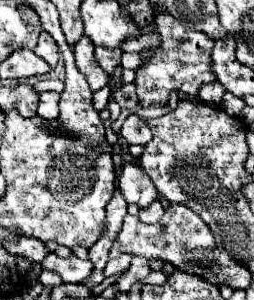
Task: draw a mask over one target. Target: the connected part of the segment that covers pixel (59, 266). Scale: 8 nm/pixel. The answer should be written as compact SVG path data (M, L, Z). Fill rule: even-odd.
M52 252L44 258L44 262L40 262L40 266L50 270L50 272L58 272L62 282L70 282L70 284L82 282L92 272L92 262L90 260L80 260L76 256L60 258Z

